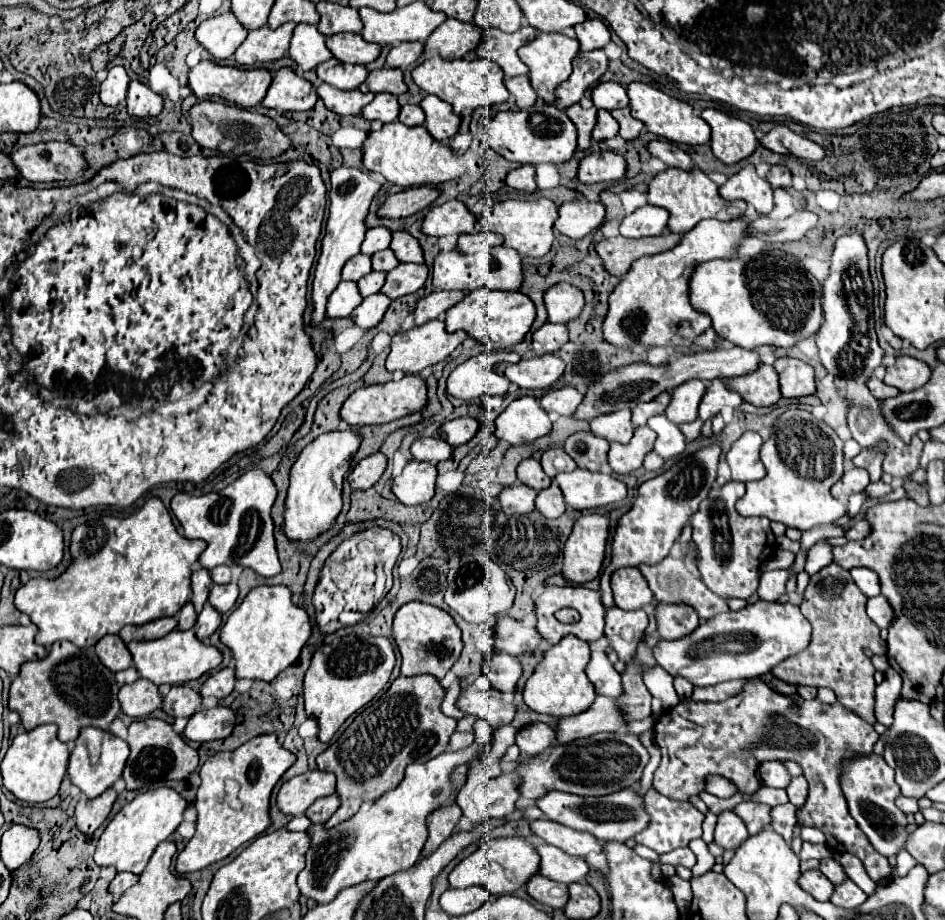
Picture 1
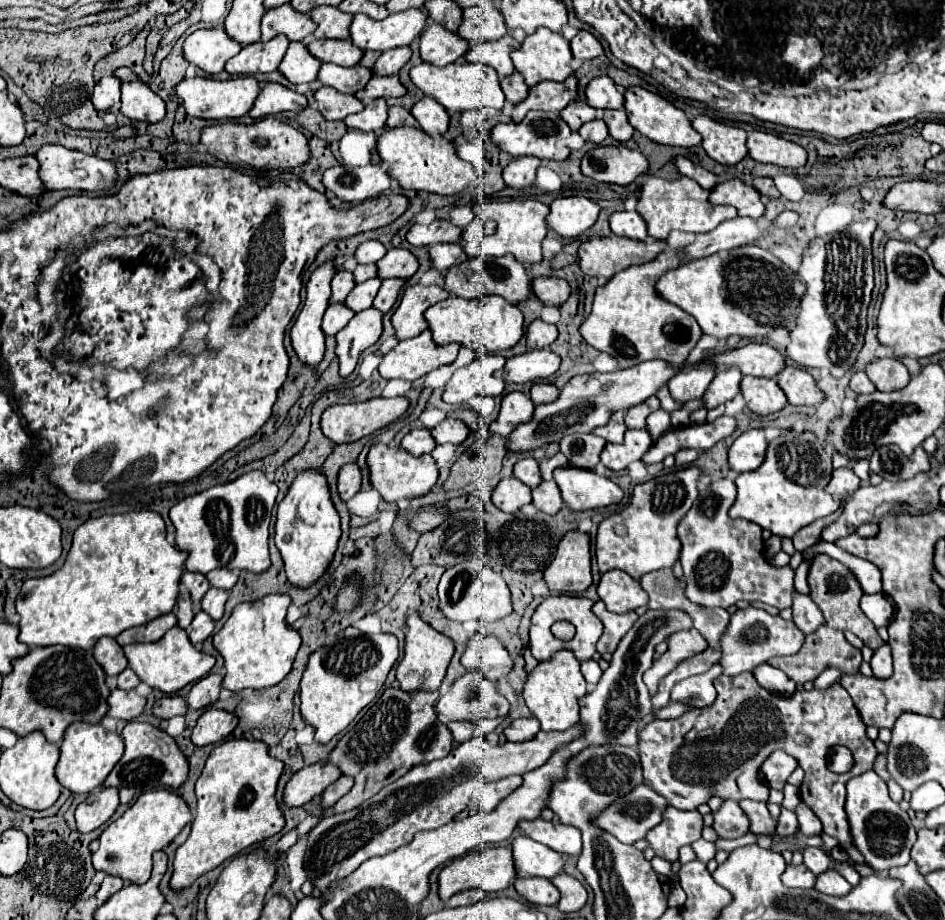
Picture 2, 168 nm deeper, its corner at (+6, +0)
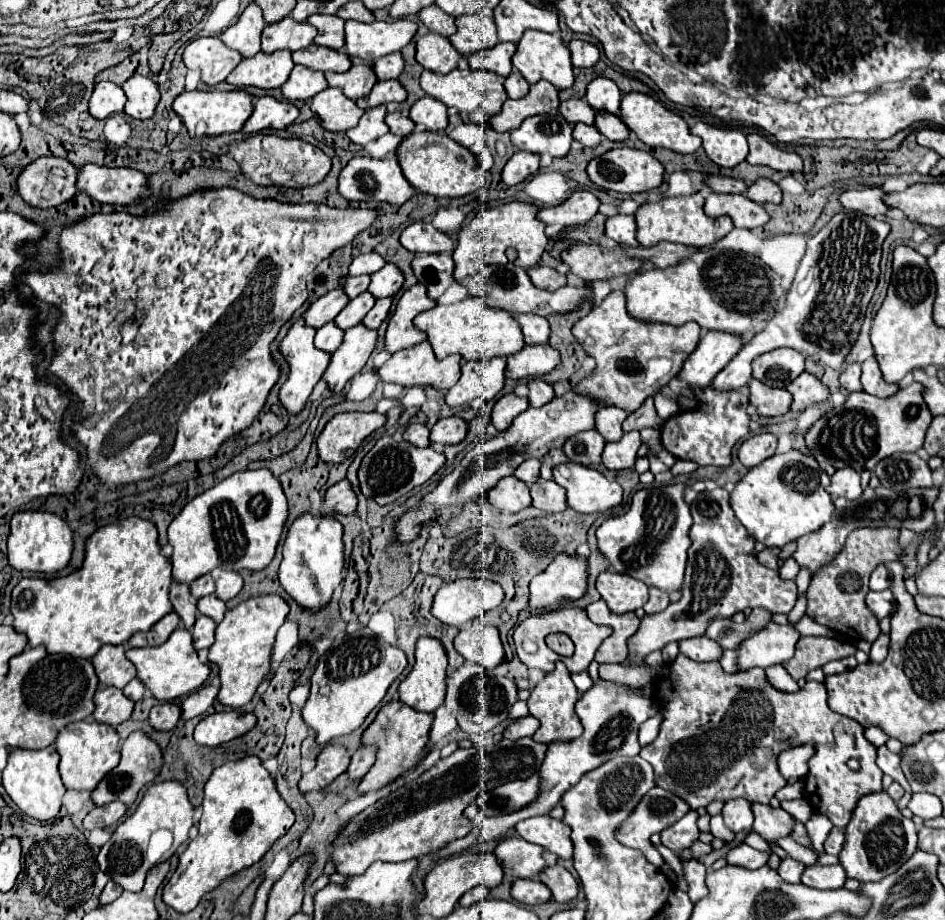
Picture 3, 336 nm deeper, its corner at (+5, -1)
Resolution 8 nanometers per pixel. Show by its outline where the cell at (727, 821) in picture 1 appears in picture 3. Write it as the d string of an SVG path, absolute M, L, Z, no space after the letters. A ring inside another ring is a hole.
M747 799L727 801L723 807L723 819L725 819L725 825L735 833L739 833L743 829L751 829L753 827L751 803L747 803Z

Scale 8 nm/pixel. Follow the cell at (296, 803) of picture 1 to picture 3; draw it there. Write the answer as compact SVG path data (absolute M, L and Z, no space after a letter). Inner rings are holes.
M339 743L327 745L319 753L315 769L309 771L307 775L303 775L303 779L299 781L299 789L303 793L325 789L333 779L337 779L341 773L347 771L349 763L351 763L351 751L349 749L345 749Z

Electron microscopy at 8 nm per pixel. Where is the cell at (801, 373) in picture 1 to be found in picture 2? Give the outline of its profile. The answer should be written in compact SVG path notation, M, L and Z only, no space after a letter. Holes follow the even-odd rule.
M798 366L782 368L782 372L778 372L778 376L776 376L776 382L784 390L790 404L812 406L812 404L820 404L824 400L824 392L816 386L814 378Z

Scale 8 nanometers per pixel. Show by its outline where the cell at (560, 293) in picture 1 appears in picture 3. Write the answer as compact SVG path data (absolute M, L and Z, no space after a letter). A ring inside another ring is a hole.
M537 265L537 267L531 267L527 269L531 281L539 287L539 289L561 289L567 285L567 277L557 273L555 269L551 267L545 267L545 265Z

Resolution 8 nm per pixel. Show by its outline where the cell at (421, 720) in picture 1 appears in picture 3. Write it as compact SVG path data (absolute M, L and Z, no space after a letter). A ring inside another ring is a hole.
M391 701L387 703L375 717L375 721L367 727L367 731L363 733L363 743L361 745L371 745L377 743L379 751L377 751L377 761L375 765L369 769L369 773L361 779L359 783L359 791L361 793L369 793L373 789L379 789L391 781L395 781L405 769L413 767L421 755L423 749L429 741L429 727L433 723L433 715L429 713L421 713L415 711L411 707L407 707L401 701Z

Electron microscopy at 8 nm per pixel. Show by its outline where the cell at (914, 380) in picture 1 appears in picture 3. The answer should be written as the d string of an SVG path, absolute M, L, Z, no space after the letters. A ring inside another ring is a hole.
M869 357L863 365L863 373L861 373L861 385L863 385L863 391L869 393L869 395L875 395L875 397L891 397L895 391L899 391L897 385L893 383L887 383L879 371L879 365L875 361L875 357Z

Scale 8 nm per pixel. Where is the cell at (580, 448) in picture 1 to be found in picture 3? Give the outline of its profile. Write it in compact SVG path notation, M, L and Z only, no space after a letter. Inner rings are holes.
M591 429L577 433L575 437L569 437L567 443L563 445L563 453L579 465L597 465L601 461L603 447L605 447L603 437L595 429Z

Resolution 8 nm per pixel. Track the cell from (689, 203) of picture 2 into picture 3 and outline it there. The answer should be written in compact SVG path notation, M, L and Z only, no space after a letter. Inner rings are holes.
M693 193L687 197L663 197L657 203L645 203L637 209L635 219L637 219L637 241L641 247L651 247L657 245L659 241L669 241L669 243L681 243L687 247L709 247L715 241L723 239L731 229L733 223L729 217L719 217L711 219L703 213L703 195Z

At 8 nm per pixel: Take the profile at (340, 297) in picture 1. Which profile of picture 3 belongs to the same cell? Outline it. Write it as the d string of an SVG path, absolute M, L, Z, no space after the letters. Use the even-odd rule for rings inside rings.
M327 323L317 331L315 345L325 353L333 353L341 345L341 339L343 339L343 331L335 327L335 323Z

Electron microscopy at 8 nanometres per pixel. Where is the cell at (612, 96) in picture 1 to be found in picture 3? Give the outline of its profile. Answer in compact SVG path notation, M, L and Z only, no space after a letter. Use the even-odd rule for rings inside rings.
M597 77L587 85L585 101L595 111L609 111L609 113L617 115L619 113L619 103L621 103L621 91L611 79Z

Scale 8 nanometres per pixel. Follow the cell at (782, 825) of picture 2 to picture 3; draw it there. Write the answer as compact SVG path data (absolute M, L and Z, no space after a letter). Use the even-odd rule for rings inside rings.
M797 823L797 825L795 825L795 831L791 833L791 837L793 837L797 843L801 843L803 847L809 847L809 849L813 849L813 845L811 845L811 839L809 839L809 835L807 835L807 831L805 831L805 825L803 825L803 823Z

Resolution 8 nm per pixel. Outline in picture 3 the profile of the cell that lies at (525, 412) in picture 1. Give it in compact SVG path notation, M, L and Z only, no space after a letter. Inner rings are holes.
M509 393L509 395L503 395L495 407L493 407L493 425L499 429L499 431L505 431L513 419L527 411L529 409L529 399L527 397L517 397L515 393Z

